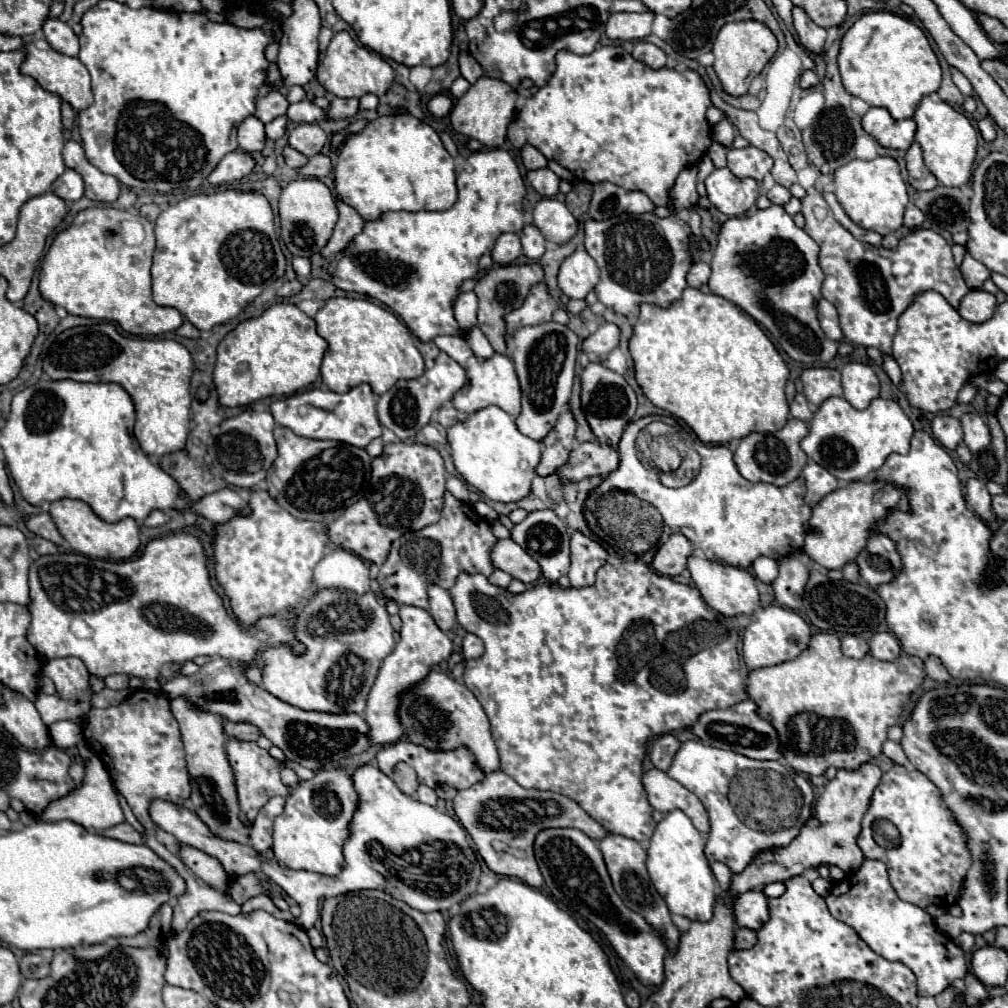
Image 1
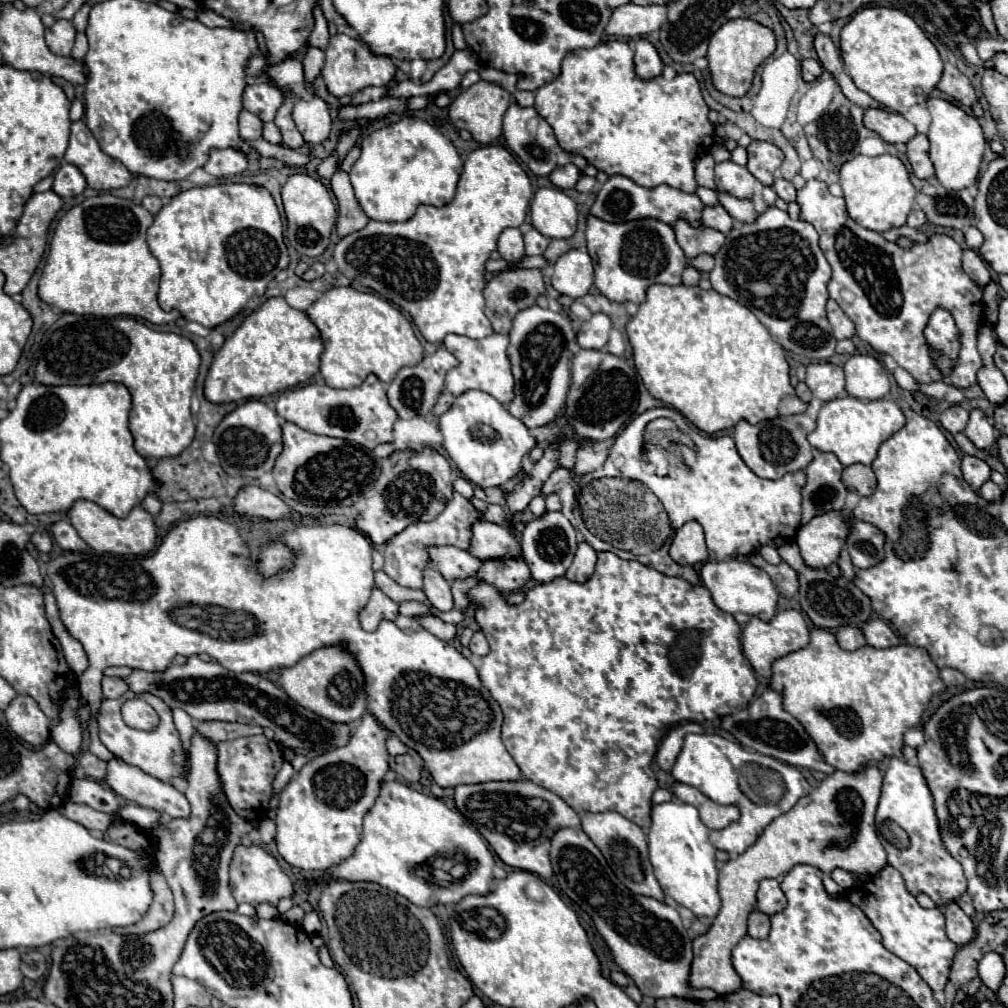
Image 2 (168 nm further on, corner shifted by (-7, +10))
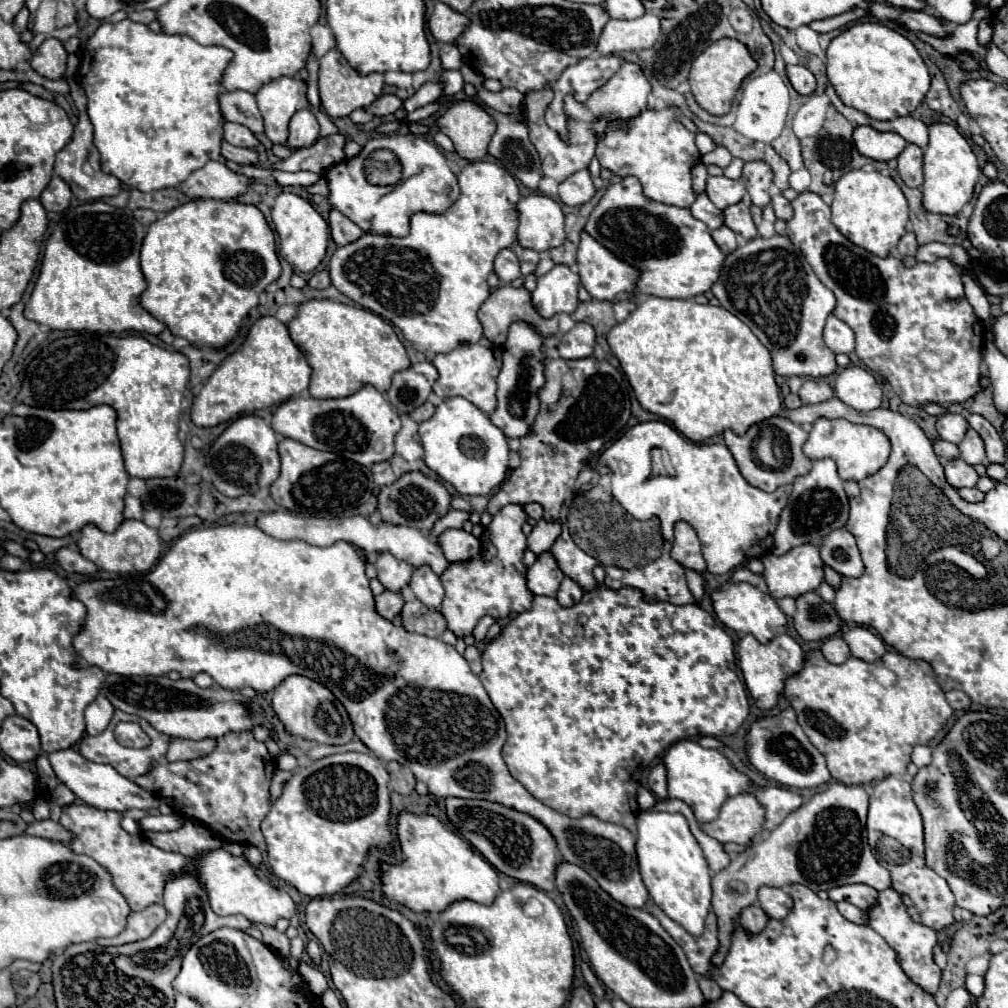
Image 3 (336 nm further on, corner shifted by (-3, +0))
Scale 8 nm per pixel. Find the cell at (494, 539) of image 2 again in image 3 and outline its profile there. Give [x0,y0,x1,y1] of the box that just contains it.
[439,529,481,563]

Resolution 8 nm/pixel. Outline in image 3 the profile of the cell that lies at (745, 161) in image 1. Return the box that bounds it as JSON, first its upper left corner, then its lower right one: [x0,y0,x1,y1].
[741,161,773,207]

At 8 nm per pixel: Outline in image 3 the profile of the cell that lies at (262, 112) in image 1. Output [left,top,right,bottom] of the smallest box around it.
[221,91,263,135]

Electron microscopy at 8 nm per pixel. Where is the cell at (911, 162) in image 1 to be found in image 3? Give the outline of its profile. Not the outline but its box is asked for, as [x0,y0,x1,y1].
[897,145,923,187]

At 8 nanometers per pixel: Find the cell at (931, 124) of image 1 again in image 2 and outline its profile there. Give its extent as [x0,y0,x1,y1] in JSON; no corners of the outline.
[927,99,985,191]

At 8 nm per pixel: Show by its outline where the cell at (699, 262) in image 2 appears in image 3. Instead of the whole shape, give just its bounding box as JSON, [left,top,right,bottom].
[585,177,725,299]

